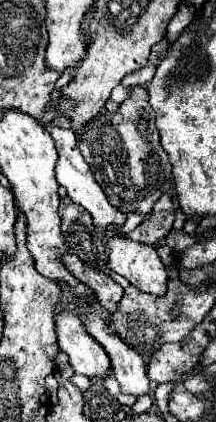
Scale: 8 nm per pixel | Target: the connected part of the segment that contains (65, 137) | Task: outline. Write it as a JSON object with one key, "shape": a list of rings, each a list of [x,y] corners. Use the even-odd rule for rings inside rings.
{"shape":[[[46,121],[44,127],[46,127],[46,131],[52,133],[52,139],[56,141],[56,149],[58,149],[58,157],[60,157],[60,159],[58,159],[58,165],[56,165],[56,179],[58,179],[58,183],[60,183],[62,187],[68,189],[68,197],[70,197],[74,203],[78,203],[78,205],[82,205],[84,209],[88,209],[88,213],[92,215],[96,227],[110,225],[110,223],[122,225],[124,219],[126,219],[126,215],[124,215],[122,211],[114,209],[114,207],[108,203],[108,197],[102,193],[102,187],[94,181],[94,175],[90,173],[90,167],[86,165],[86,161],[84,161],[80,149],[76,147],[74,131],[64,131],[62,127],[56,127],[52,121]]]}

